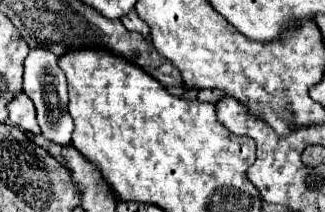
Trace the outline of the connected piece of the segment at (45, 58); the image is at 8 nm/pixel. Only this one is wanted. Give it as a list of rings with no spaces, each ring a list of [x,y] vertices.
[[[31,49],[25,59],[25,85],[23,91],[35,103],[37,121],[43,131],[43,137],[55,141],[57,145],[69,145],[73,133],[73,119],[67,113],[67,81],[63,71],[57,65],[57,57],[45,49]]]

